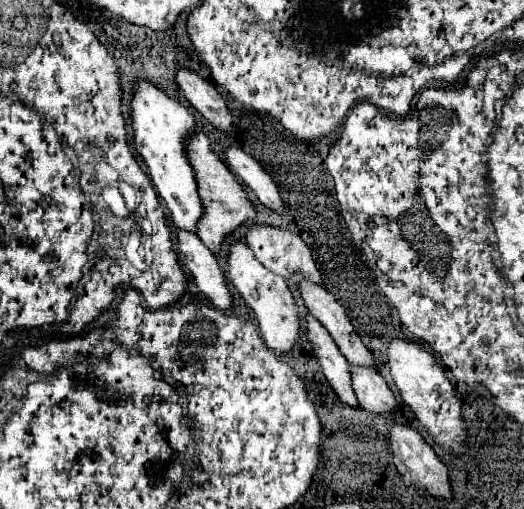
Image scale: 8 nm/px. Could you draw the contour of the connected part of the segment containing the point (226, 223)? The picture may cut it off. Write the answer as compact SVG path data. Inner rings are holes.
M197 132L191 138L189 158L191 158L191 166L195 168L199 194L203 198L203 208L205 208L205 214L199 222L199 238L215 256L219 256L223 240L229 234L233 234L239 226L251 224L255 220L255 208L253 208L251 200L247 198L239 180L231 174L231 170L225 166L225 162L219 158L219 154L213 152L211 142L203 132Z

